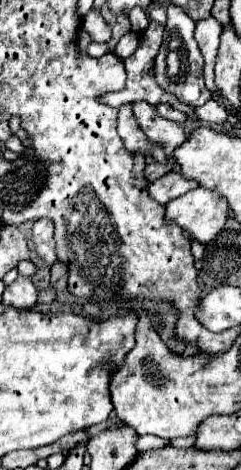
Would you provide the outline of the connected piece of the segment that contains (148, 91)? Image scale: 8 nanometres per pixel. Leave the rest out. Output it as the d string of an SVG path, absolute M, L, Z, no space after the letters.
M149 23L147 31L141 35L141 43L130 57L124 60L124 65L127 71L127 85L121 89L121 91L109 91L105 95L101 95L101 103L105 105L111 105L115 109L119 109L121 105L125 103L133 103L133 101L147 101L151 105L159 105L159 103L169 103L171 107L183 111L183 113L193 113L193 109L185 103L181 103L177 97L161 91L161 87L155 83L153 79L153 61L157 57L157 51L159 51L159 45L161 45L161 33L163 33L163 27L157 25L157 23Z

